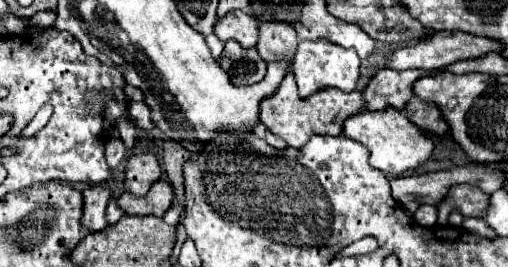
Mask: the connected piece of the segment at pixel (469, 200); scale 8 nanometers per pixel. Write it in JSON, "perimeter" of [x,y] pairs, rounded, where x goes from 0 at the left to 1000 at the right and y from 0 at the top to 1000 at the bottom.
{"perimeter":[[[894,693],[894,708],[882,715],[882,730],[874,738],[874,753],[866,753],[866,768],[858,768],[862,783],[862,835],[870,850],[882,843],[882,805],[890,790],[906,790],[913,813],[949,813],[957,768],[961,768],[965,730],[957,730],[953,715],[945,715],[933,693]]]}

